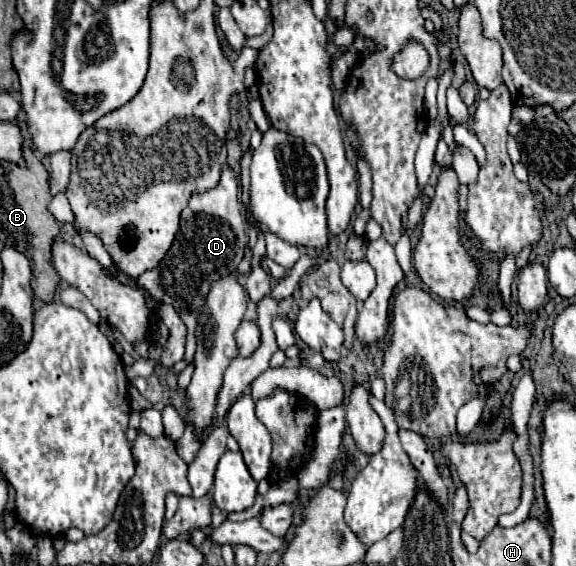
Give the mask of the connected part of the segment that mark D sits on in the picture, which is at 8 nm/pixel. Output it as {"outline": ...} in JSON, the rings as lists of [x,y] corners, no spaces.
{"outline":[[[229,166],[223,168],[219,184],[215,188],[205,192],[193,192],[187,208],[183,208],[181,212],[179,232],[167,256],[157,268],[147,270],[135,280],[155,302],[173,304],[187,330],[195,328],[211,282],[219,280],[223,274],[235,272],[247,248],[247,220],[237,192],[239,178]]]}

